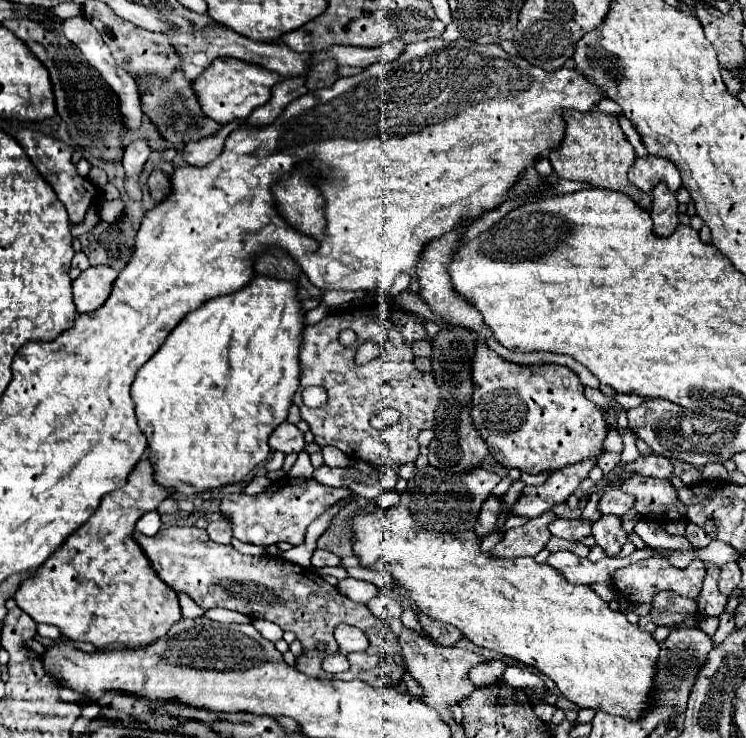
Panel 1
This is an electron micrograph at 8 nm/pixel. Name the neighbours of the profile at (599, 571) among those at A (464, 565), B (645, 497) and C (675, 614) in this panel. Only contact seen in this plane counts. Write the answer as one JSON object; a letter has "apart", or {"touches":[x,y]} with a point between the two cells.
{"A":{"touches":[565,577]},"B":"apart","C":"apart"}

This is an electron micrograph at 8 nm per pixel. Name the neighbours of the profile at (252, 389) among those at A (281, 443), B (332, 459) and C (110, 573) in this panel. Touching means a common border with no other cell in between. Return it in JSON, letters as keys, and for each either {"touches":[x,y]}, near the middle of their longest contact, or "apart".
{"A":{"touches":[271,433]},"B":"apart","C":{"touches":[155,478]}}

